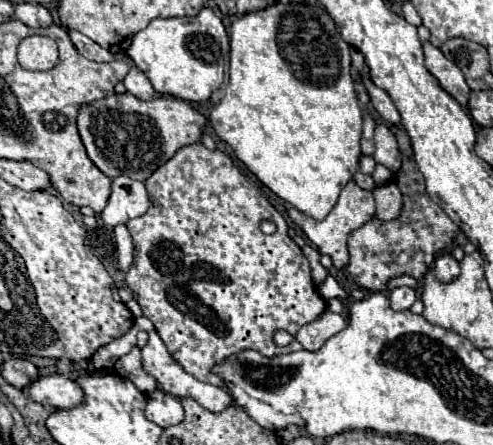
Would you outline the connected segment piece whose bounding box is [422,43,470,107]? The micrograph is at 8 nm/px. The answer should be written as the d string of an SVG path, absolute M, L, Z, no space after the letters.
M424 43L424 59L426 59L426 69L434 75L434 79L440 83L440 87L452 95L462 107L466 107L468 103L468 95L470 95L470 87L466 85L466 79L462 75L462 71L442 55L442 51L438 47L434 47L432 43Z

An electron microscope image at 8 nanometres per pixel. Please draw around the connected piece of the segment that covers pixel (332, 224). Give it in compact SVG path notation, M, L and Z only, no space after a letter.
M350 181L350 183L342 189L336 207L328 213L328 217L326 217L324 221L316 221L316 219L304 215L302 211L298 211L298 209L294 209L294 207L288 209L286 213L288 213L288 217L304 231L304 235L318 247L318 251L320 251L322 255L330 255L330 259L334 261L336 269L342 269L342 267L346 267L348 257L350 257L350 255L348 255L348 247L346 247L346 239L348 239L348 235L350 235L354 229L362 227L366 221L370 221L370 219L374 217L374 197L372 197L372 191L364 191L364 189L360 189L354 181Z

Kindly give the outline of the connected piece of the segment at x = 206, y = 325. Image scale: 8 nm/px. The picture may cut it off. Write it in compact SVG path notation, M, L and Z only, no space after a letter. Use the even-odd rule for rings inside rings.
M202 143L182 147L170 161L158 167L144 185L150 197L150 209L142 217L126 223L134 241L134 261L126 271L126 283L134 299L138 297L144 317L154 323L170 355L196 379L222 387L210 369L214 363L222 363L222 359L238 351L254 349L262 355L300 351L302 345L298 341L278 347L272 335L280 327L288 333L296 333L326 309L326 301L316 293L308 259L288 237L284 217L268 203L260 187L250 185L226 153L218 149L208 151ZM264 219L276 225L276 233L264 235L260 231Z

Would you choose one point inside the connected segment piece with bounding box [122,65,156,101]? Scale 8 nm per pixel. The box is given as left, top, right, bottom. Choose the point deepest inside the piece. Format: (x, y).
(136, 83)

